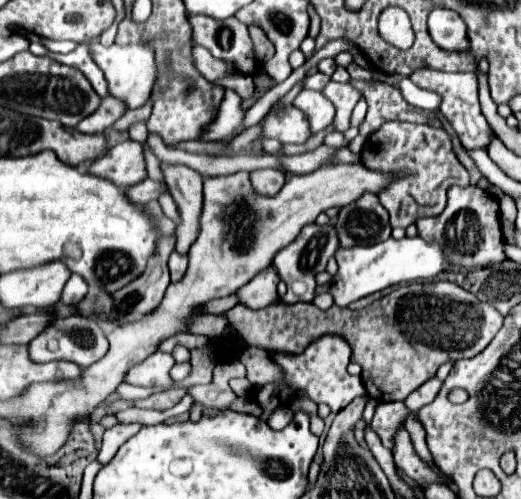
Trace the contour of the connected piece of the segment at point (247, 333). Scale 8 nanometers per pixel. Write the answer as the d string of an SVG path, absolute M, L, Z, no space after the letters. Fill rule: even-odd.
M413 282L361 310L339 306L319 310L315 304L285 304L277 298L269 308L249 310L237 304L223 312L223 316L245 344L255 344L267 352L285 350L301 354L313 336L325 332L345 336L353 350L351 360L363 368L361 378L367 394L377 402L405 400L435 376L441 364L473 358L493 340L503 324L503 316L491 304L479 302L455 282Z

